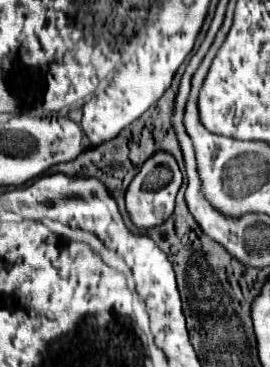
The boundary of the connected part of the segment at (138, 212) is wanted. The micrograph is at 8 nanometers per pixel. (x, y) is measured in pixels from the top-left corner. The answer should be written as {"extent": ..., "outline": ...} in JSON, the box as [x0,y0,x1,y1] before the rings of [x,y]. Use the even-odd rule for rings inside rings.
{"extent":[125,152,183,230],"outline":[[[161,152],[149,158],[125,192],[125,206],[131,222],[141,230],[149,230],[163,224],[175,208],[175,196],[181,188],[181,180],[183,180],[183,174],[177,168],[177,162],[173,160],[173,156]]]}

